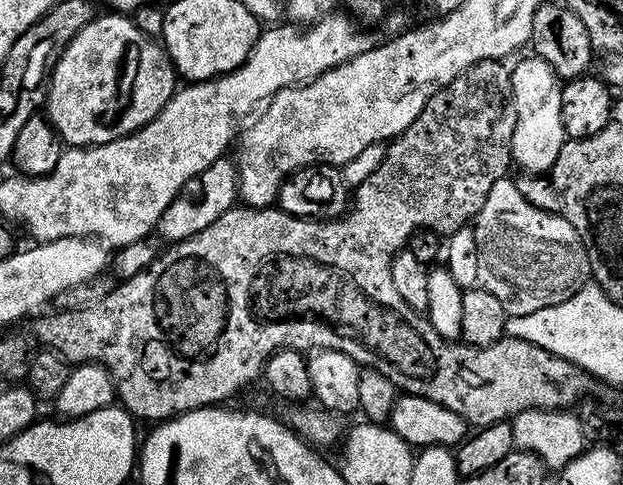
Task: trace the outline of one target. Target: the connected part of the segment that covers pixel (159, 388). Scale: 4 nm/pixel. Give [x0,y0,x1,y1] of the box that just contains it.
[32,59,599,429]

